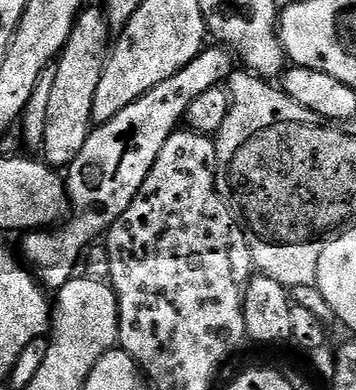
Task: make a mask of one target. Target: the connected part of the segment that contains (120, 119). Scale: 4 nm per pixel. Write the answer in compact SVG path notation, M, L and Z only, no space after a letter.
M205 47L188 65L178 70L172 77L166 78L160 85L154 86L144 96L138 97L133 104L126 106L114 118L93 127L91 134L86 138L86 146L82 146L82 154L78 154L78 158L74 158L74 162L66 169L70 215L59 226L23 233L21 240L24 241L21 242L20 248L18 247L23 263L31 269L37 281L45 289L58 290L62 286L66 286L66 282L77 275L76 263L79 262L84 247L91 240L98 239L99 236L101 239L130 206L130 202L138 194L142 182L146 182L146 174L150 174L150 170L158 158L158 150L162 150L162 146L166 146L166 138L170 138L173 132L177 131L179 124L176 123L179 120L181 123L185 119L190 102L194 102L194 98L198 98L198 94L206 94L206 90L217 87L221 82L229 79L230 73L233 71L233 57L223 47L212 47L216 48Z

